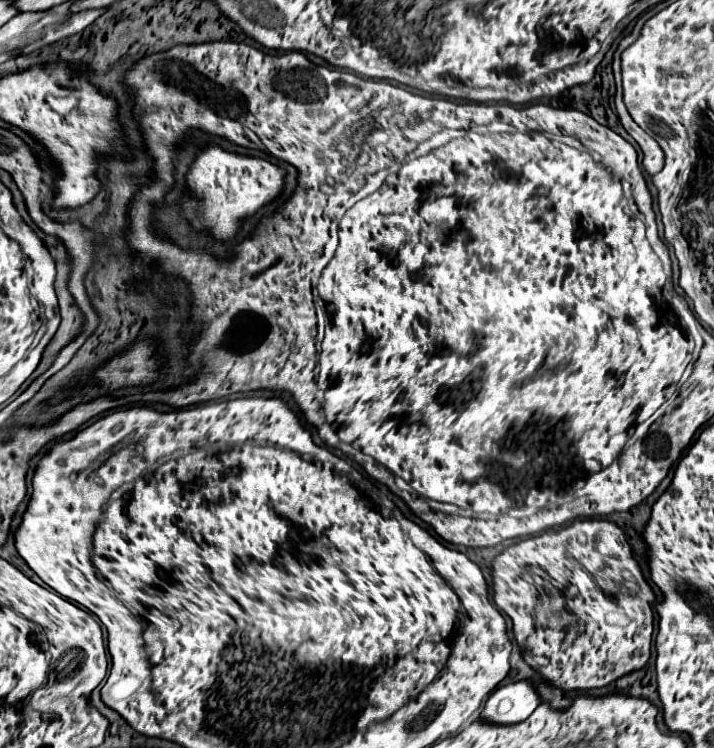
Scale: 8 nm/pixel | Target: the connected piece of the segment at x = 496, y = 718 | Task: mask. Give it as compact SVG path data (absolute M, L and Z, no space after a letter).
M528 680L500 686L486 700L480 720L500 726L510 726L526 720L536 710L540 698Z

